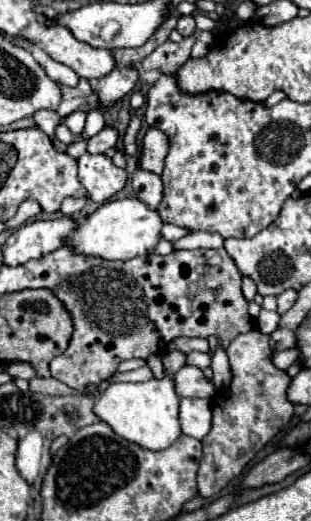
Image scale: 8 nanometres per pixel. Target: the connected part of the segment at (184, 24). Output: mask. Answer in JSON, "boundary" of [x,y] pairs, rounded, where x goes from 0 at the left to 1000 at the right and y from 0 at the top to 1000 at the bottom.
{"boundary":[[[576,31],[569,58],[582,61],[582,69],[621,69],[627,65],[627,38],[621,38],[621,31]]]}

